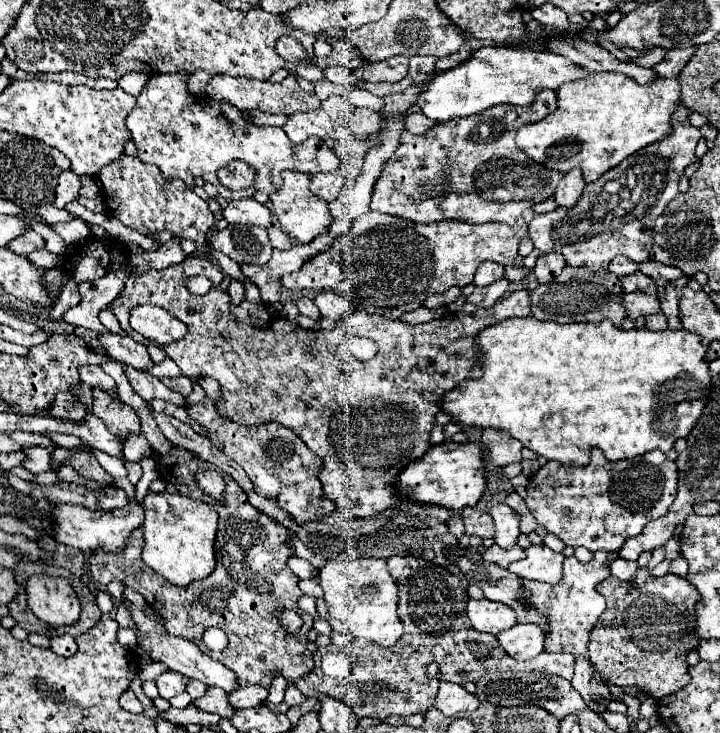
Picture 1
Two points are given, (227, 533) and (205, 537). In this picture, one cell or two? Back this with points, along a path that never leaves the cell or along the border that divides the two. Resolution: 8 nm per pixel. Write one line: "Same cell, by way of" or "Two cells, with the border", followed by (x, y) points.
Two cells, with the border (182, 587), (189, 586), (192, 582), (211, 576), (211, 573), (215, 570), (214, 548), (219, 516), (208, 503), (187, 497), (178, 492)

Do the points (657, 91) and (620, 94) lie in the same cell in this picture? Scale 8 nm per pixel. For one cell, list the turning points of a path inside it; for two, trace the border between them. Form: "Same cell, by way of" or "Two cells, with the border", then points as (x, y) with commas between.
Same cell, by way of (638, 92)

